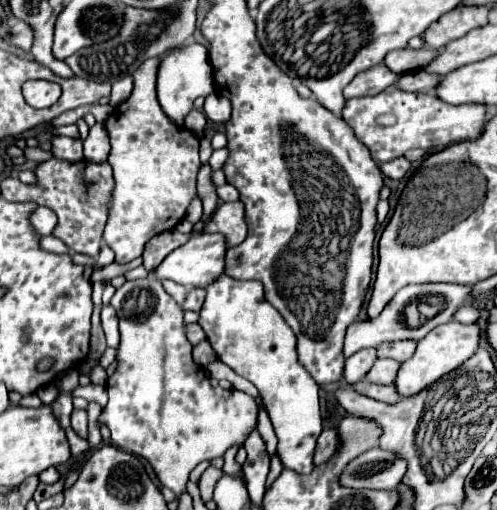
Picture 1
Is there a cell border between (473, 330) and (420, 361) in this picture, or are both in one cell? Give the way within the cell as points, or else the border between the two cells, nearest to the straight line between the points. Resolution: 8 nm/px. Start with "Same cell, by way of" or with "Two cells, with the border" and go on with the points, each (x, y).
Same cell, by way of (437, 346)

